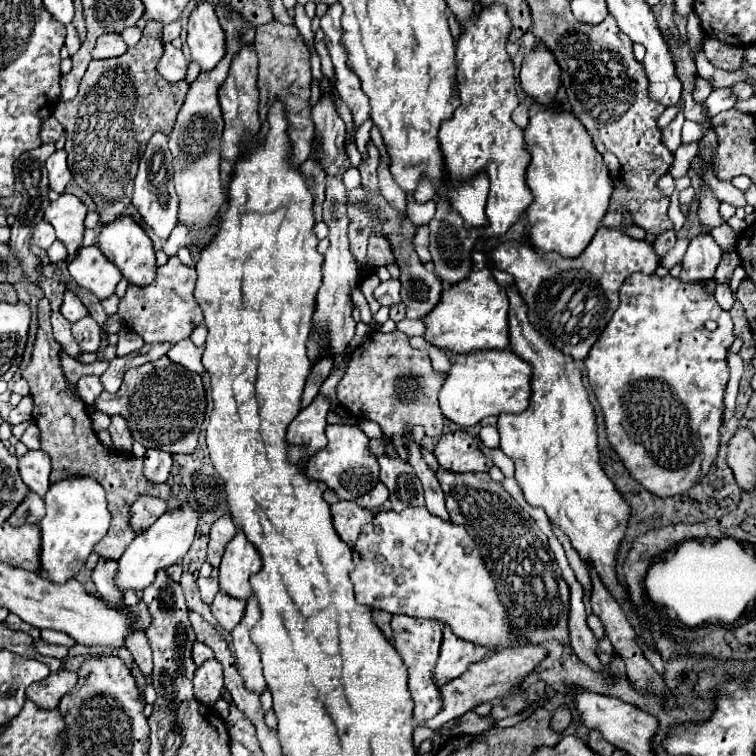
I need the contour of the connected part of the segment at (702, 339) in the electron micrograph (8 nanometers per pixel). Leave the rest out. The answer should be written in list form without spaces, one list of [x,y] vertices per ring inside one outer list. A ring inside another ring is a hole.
[[[631,274],[621,288],[621,304],[615,312],[615,316],[611,318],[611,324],[607,324],[607,328],[601,332],[599,336],[599,344],[595,344],[595,348],[591,348],[587,360],[585,360],[585,372],[587,372],[587,380],[595,392],[595,398],[601,406],[603,412],[603,420],[605,420],[605,432],[607,432],[607,440],[611,444],[611,448],[619,454],[619,458],[623,460],[627,472],[631,474],[633,480],[637,480],[639,484],[643,484],[643,488],[659,498],[669,498],[669,496],[677,496],[687,492],[689,488],[693,488],[697,482],[701,482],[705,478],[705,474],[709,472],[713,460],[717,458],[717,450],[719,450],[719,430],[723,424],[723,396],[725,396],[725,386],[729,380],[729,368],[727,368],[727,350],[731,346],[731,342],[735,340],[733,336],[733,322],[729,312],[725,312],[713,292],[707,290],[705,282],[687,282],[683,284],[679,278],[667,274],[663,278],[655,276],[655,274]],[[709,322],[715,322],[715,328],[709,328]]]

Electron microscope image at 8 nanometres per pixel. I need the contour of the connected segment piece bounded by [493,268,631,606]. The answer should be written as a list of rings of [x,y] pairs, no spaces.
[[[495,270],[495,280],[507,290],[509,298],[509,348],[525,362],[531,364],[531,406],[527,406],[519,414],[503,414],[499,416],[497,430],[501,436],[501,450],[515,462],[515,478],[519,486],[523,488],[525,500],[531,506],[541,506],[547,516],[557,522],[557,526],[569,536],[573,548],[579,552],[581,560],[591,564],[603,584],[611,590],[611,594],[617,598],[619,604],[631,606],[627,592],[617,584],[615,578],[615,556],[621,544],[621,538],[627,530],[629,520],[629,506],[621,498],[621,494],[615,490],[613,482],[605,476],[601,464],[599,464],[599,450],[597,450],[597,426],[595,426],[595,412],[589,404],[587,390],[583,386],[581,370],[575,366],[573,356],[567,356],[559,352],[547,338],[539,336],[539,332],[531,326],[527,318],[527,304],[519,296],[513,276],[501,270]]]

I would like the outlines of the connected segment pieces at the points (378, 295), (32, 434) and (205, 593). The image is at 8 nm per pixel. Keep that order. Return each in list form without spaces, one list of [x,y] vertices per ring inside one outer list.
[[[391,278],[387,282],[381,282],[375,288],[373,296],[375,296],[375,300],[381,302],[381,306],[393,306],[399,302],[399,288],[401,288],[401,284],[395,278]]]
[[[31,420],[31,426],[23,432],[21,442],[23,442],[29,450],[39,450],[39,448],[41,448],[41,446],[39,446],[39,428],[35,426],[33,420]]]
[[[209,576],[209,578],[199,578],[199,580],[197,580],[197,586],[199,586],[201,600],[203,600],[205,604],[211,604],[211,600],[215,598],[215,594],[219,592],[217,578],[215,578],[215,576]]]

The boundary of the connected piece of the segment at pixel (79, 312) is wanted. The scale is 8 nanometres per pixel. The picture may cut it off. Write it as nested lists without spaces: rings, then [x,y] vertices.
[[[71,290],[65,292],[65,296],[63,296],[63,304],[61,304],[59,312],[61,312],[69,322],[75,322],[75,320],[87,316],[87,308],[81,304],[81,300],[79,300]]]

